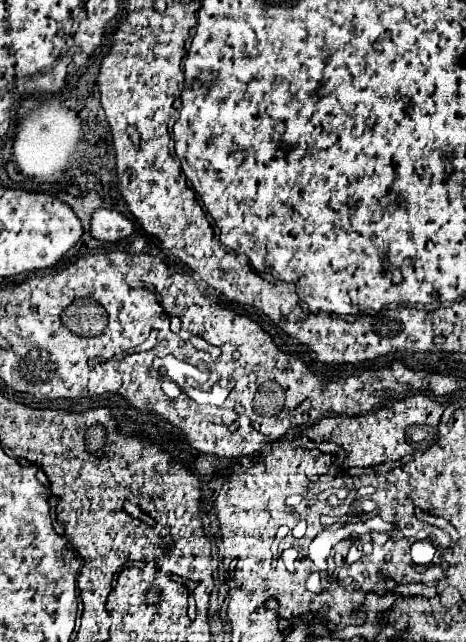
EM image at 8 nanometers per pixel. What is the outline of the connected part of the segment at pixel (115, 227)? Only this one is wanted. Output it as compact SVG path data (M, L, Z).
M98 209L90 219L90 233L98 241L120 241L134 231L134 223L118 211Z

